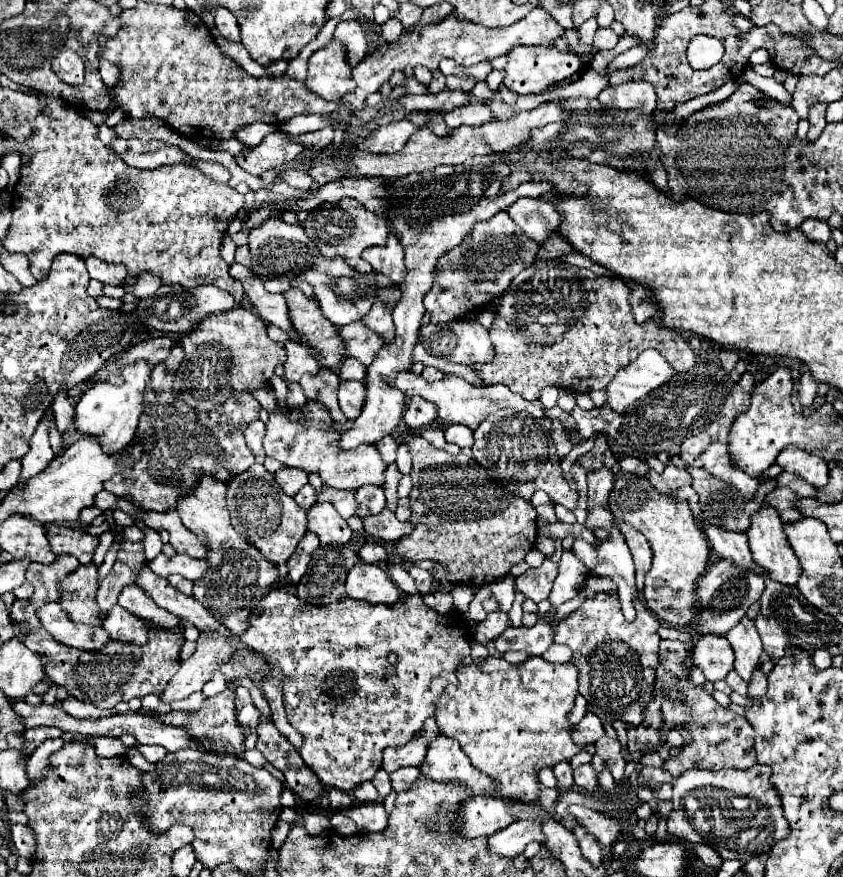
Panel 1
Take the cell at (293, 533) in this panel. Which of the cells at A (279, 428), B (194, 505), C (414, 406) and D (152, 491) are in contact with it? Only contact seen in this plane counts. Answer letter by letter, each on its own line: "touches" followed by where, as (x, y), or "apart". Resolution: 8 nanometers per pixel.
A: touches (262, 440)
B: touches (241, 534)
C: apart
D: touches (248, 448)

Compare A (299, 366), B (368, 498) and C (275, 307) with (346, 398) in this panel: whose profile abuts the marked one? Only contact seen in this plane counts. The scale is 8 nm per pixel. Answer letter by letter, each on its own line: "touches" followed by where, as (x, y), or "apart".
A: apart
B: apart
C: apart

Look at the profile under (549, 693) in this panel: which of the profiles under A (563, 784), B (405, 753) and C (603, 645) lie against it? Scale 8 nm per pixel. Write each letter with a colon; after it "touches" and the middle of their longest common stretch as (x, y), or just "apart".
A: touches (560, 762)
B: touches (437, 724)
C: touches (577, 675)

